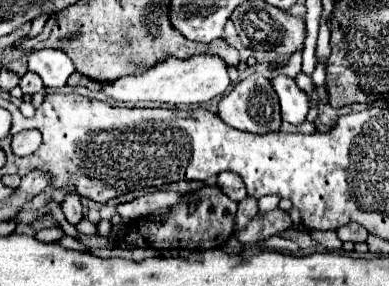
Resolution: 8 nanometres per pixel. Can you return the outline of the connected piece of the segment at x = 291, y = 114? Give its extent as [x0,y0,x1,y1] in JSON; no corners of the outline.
[270,75,310,125]

